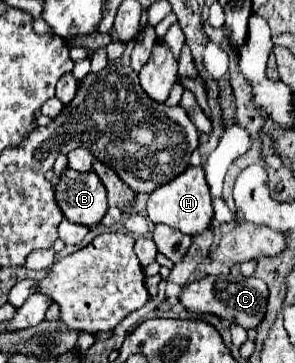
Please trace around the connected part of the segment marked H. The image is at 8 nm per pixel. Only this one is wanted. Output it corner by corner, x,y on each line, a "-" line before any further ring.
191,166
185,170
185,174
177,176
177,180
171,180
171,182
159,186
157,190
153,190
147,200
147,216
153,224
173,226
187,236
197,236
203,230
207,230
213,220
213,206
211,206
209,186
205,184
203,168

